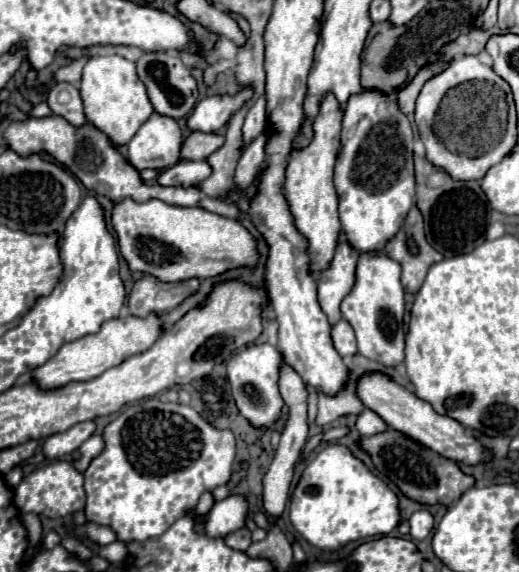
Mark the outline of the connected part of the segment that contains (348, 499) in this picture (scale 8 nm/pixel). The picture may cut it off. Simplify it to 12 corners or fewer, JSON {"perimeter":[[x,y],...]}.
{"perimeter":[[346,446],[310,460],[290,522],[336,550],[390,534],[398,498]]}

